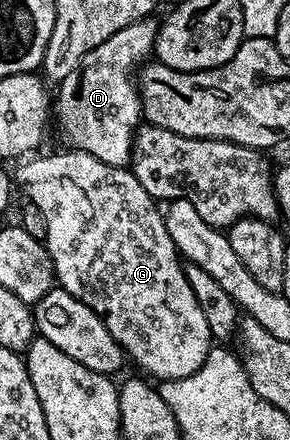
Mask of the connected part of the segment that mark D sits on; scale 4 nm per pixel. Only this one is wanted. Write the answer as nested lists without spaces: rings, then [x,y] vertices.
[[[146,17],[119,29],[119,33],[111,33],[103,45],[95,45],[93,51],[79,61],[79,65],[67,73],[65,80],[58,82],[55,89],[55,127],[61,134],[61,139],[66,148],[74,151],[85,151],[91,157],[97,158],[104,165],[128,168],[133,157],[133,137],[138,127],[142,126],[143,116],[141,113],[141,92],[138,84],[129,80],[129,74],[136,72],[139,65],[154,54],[157,46],[158,20]]]

